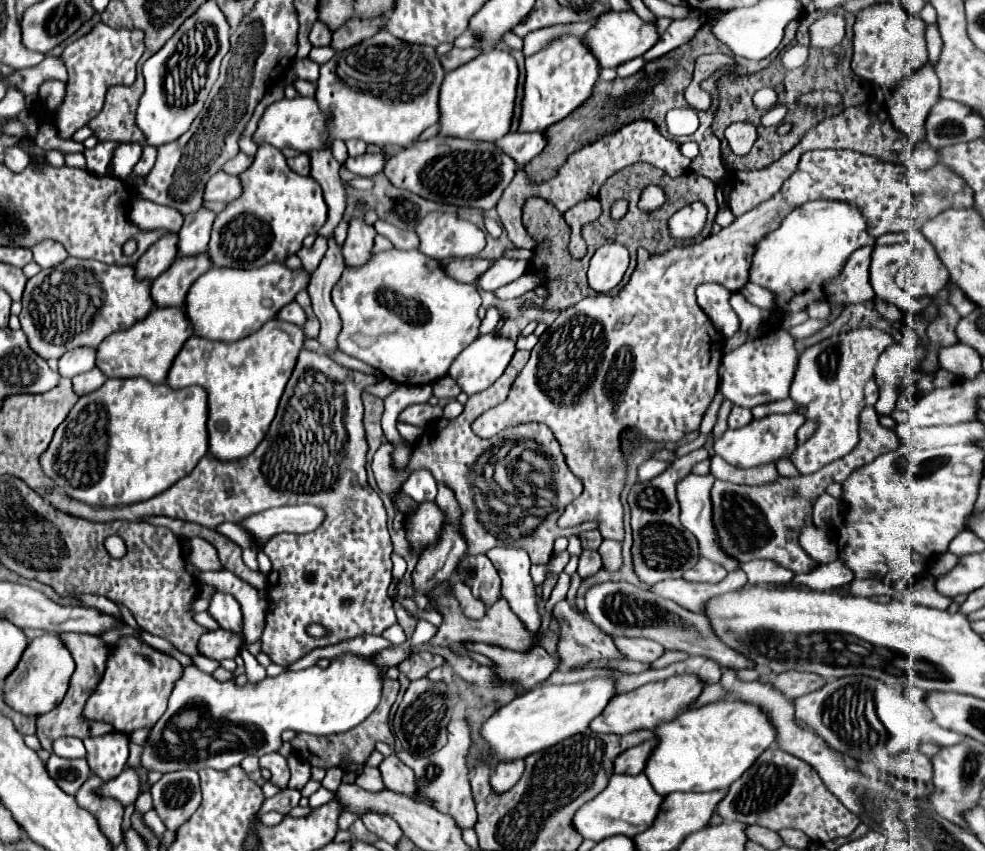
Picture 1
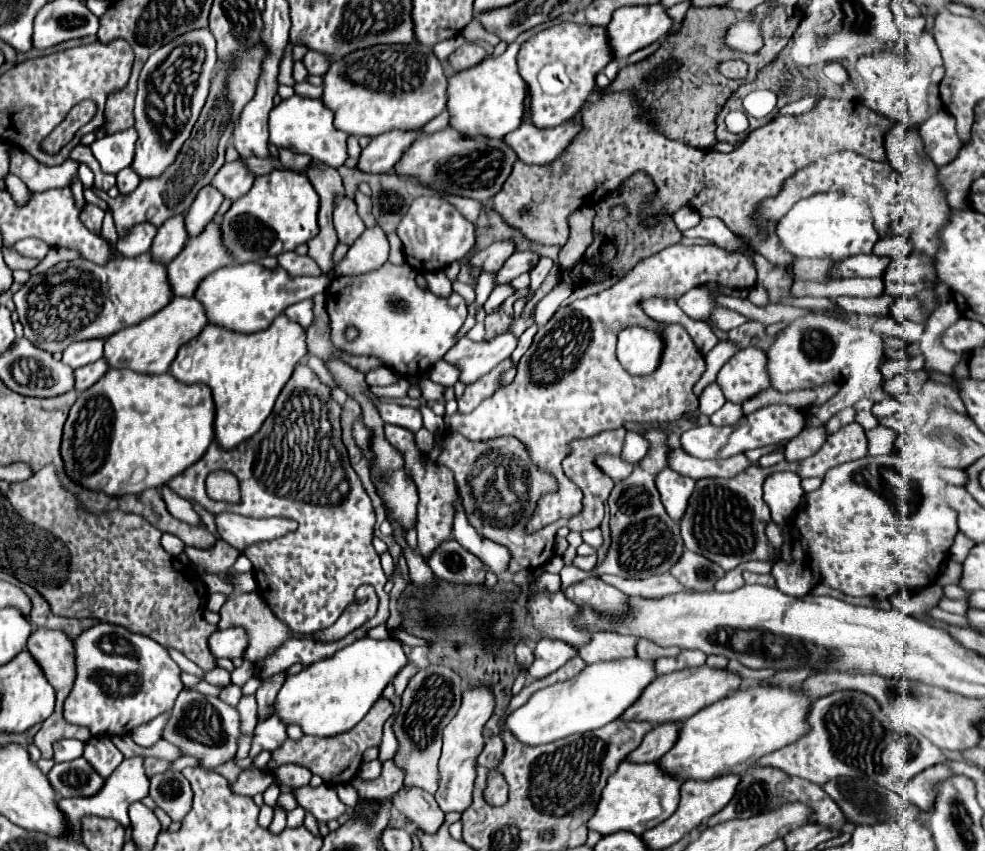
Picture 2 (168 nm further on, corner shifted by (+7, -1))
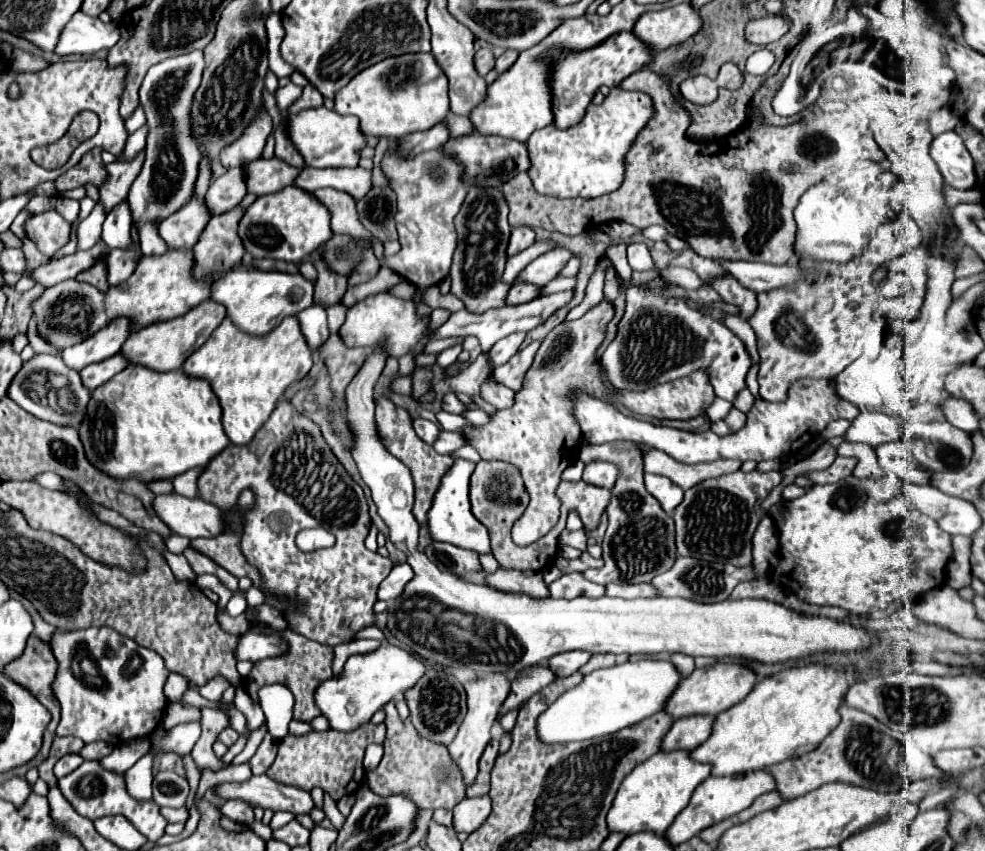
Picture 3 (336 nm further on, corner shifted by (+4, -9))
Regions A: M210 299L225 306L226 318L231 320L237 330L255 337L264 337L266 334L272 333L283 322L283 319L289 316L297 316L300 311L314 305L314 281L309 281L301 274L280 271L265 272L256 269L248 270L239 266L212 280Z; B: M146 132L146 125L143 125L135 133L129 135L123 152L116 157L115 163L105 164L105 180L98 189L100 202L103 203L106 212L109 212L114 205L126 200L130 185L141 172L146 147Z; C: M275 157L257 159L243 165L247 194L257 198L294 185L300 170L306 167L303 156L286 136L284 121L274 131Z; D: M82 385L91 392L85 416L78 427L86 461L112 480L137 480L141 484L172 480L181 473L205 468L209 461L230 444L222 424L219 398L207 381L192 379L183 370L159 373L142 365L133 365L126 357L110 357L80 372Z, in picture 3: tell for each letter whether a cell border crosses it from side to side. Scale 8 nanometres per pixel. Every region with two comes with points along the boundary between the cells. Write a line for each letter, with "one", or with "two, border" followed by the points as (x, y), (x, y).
A: one
B: two, border (143, 152), (139, 152), (131, 160), (116, 161)
C: two, border (275, 157), (280, 158), (299, 170)
D: two, border (130, 364), (110, 378), (91, 392)

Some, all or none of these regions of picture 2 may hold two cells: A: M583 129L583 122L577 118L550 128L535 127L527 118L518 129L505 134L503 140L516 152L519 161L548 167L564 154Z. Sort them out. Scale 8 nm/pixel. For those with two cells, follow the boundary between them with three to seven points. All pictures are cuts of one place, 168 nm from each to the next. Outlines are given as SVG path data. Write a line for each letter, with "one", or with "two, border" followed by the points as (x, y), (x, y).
A: one

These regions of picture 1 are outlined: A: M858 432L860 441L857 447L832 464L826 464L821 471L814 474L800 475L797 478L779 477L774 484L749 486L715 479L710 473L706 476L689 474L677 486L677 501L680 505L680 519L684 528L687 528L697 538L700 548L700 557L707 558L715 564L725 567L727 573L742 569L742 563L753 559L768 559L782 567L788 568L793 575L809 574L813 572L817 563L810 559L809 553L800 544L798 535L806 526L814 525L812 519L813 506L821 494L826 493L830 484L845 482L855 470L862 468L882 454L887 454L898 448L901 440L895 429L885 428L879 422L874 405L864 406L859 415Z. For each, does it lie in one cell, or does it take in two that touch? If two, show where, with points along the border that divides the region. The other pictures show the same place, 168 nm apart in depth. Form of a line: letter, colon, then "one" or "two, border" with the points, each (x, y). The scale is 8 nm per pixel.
A: two, border (716, 479), (709, 489), (713, 527), (716, 530), (721, 546), (741, 563)

